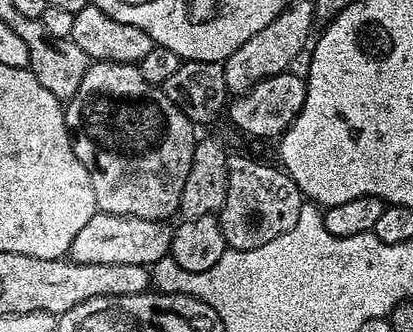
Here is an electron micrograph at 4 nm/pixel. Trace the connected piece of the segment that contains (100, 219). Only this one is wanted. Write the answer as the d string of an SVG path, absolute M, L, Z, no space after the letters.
M95 213L71 240L68 257L79 264L139 264L152 267L169 254L173 226L168 221L139 220L135 216Z

